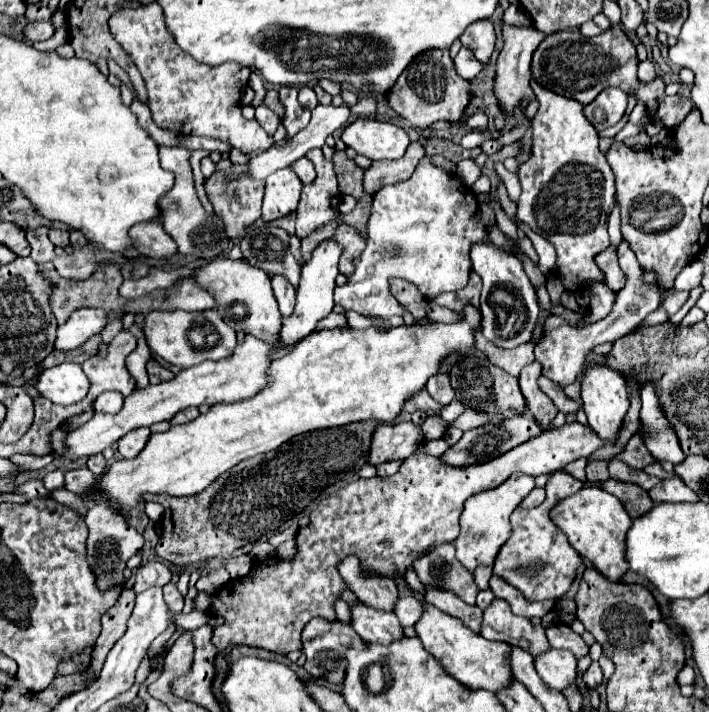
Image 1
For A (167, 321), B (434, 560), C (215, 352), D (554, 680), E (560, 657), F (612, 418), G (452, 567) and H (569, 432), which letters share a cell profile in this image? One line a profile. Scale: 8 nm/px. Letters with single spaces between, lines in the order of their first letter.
A C
B G
D E
F
H

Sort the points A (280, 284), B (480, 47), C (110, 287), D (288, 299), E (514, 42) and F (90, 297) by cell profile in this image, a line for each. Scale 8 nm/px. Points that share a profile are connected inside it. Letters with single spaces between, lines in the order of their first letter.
A D
B
C F
E

